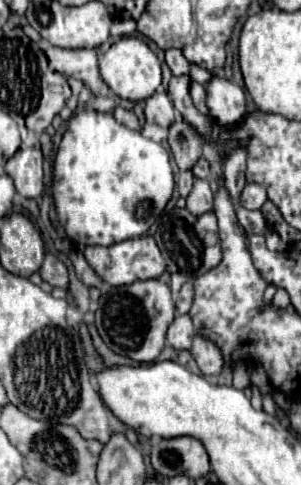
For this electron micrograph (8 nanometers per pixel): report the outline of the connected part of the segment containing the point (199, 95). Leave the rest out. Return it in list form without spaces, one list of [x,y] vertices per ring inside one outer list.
[[[193,82],[193,84],[191,84],[191,98],[193,98],[193,102],[195,102],[195,108],[197,108],[201,114],[207,116],[207,114],[209,114],[209,108],[207,108],[207,104],[205,104],[205,96],[207,96],[205,86]]]

